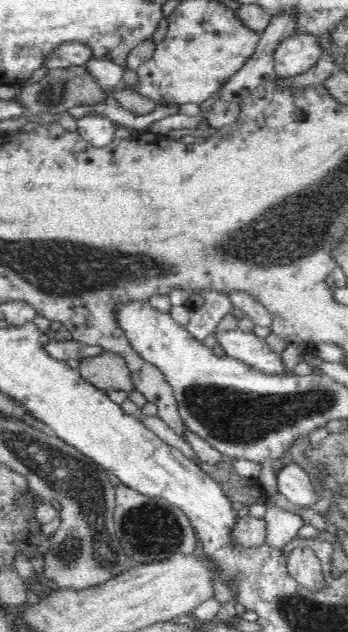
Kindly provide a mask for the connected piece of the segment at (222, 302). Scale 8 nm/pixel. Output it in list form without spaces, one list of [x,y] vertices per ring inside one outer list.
[[[198,288],[192,292],[202,297],[203,304],[191,311],[190,321],[185,328],[196,340],[201,340],[207,334],[213,335],[220,321],[235,308],[230,296],[216,289]]]

